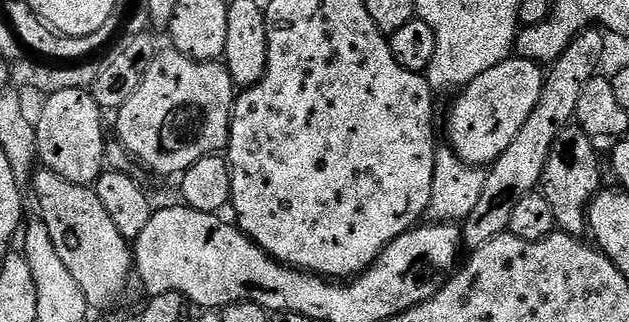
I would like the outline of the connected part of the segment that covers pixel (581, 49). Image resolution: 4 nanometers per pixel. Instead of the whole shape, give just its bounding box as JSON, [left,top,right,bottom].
[463,27,605,250]

